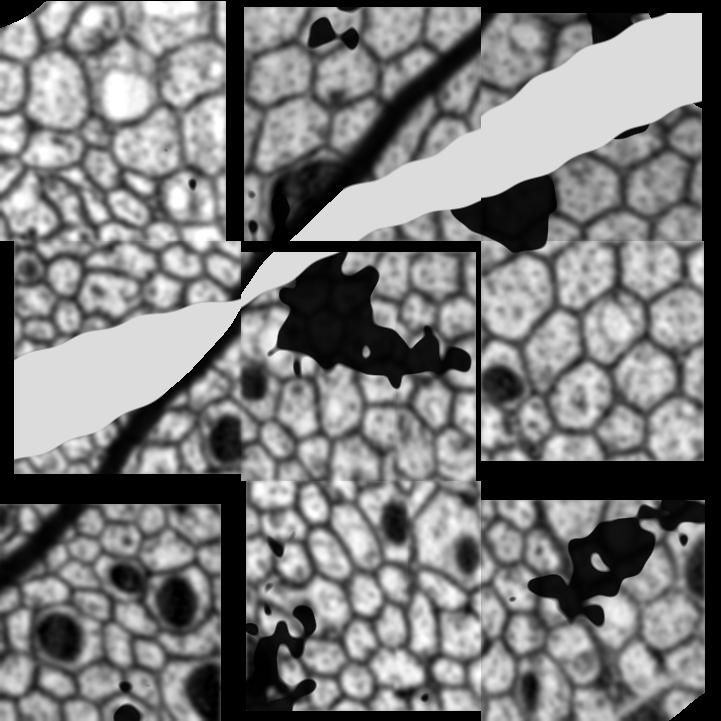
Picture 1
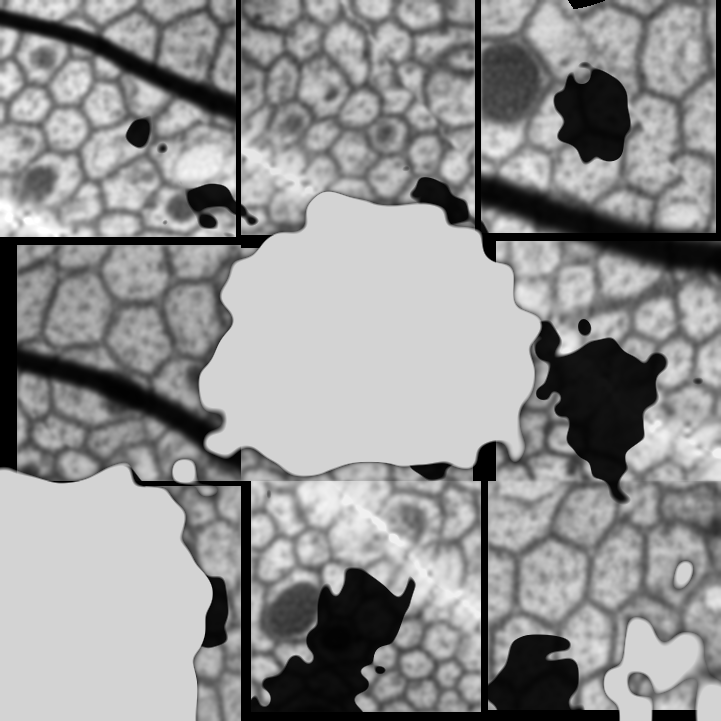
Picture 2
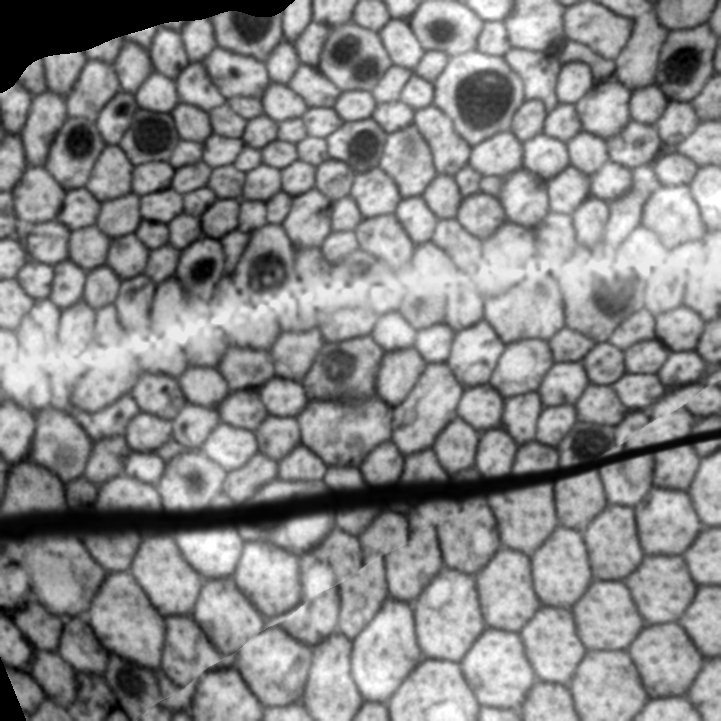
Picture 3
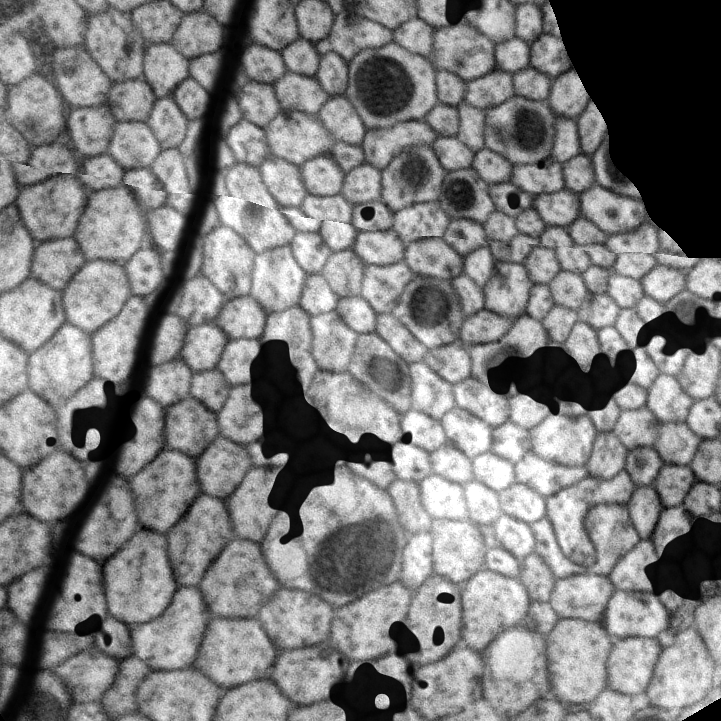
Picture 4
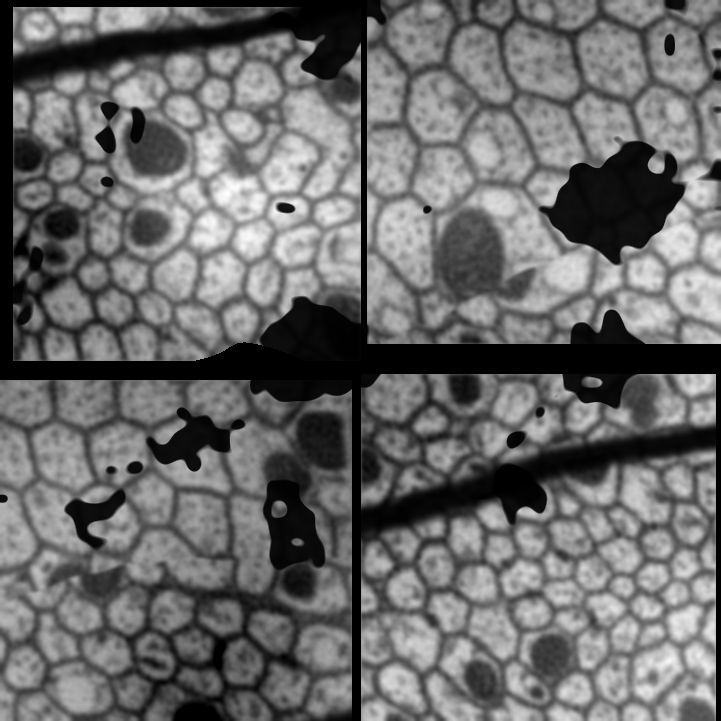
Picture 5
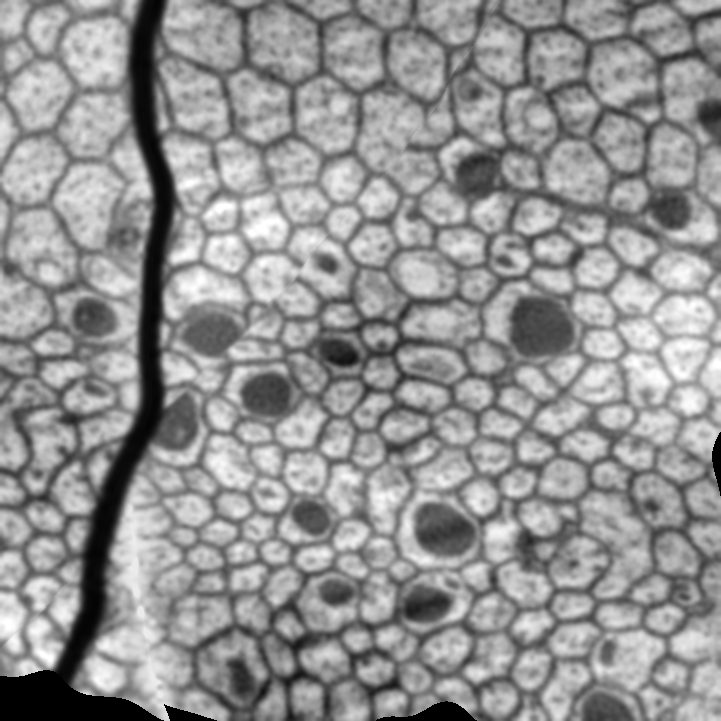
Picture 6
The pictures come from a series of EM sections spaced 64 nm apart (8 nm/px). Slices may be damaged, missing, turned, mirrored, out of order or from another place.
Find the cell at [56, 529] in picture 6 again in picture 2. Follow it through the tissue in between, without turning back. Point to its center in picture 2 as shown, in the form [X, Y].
[388, 134]

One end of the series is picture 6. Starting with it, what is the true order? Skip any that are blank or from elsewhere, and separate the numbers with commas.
6, 5, 3, 4, 1, 2

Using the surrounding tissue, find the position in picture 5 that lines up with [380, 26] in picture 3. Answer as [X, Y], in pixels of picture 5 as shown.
[96, 259]

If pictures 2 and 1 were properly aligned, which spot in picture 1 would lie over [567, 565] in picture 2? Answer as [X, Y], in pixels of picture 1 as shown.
[684, 222]

